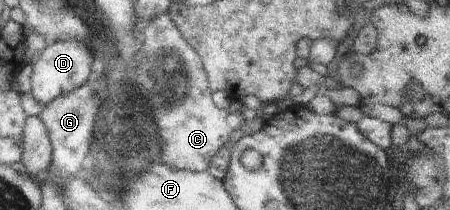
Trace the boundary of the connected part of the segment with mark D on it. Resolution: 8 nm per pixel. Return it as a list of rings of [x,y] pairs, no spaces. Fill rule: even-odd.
[[[75,39],[67,41],[56,40],[35,57],[31,73],[31,93],[33,97],[41,105],[45,106],[59,95],[71,93],[73,89],[78,89],[81,85],[85,85],[92,73],[92,61],[93,55],[89,53],[89,49],[83,43],[79,43]]]

